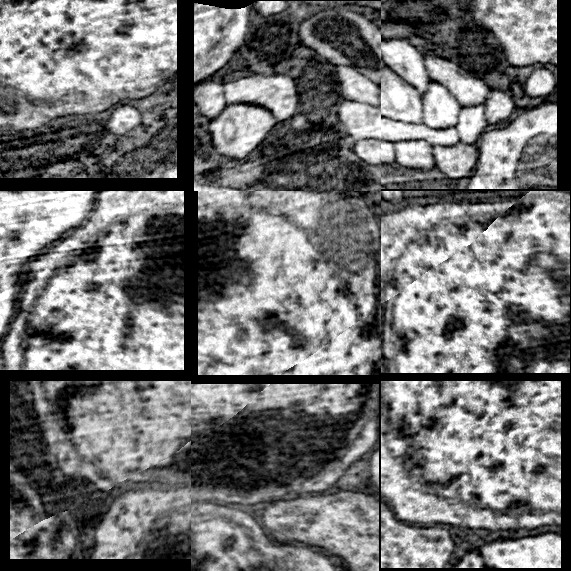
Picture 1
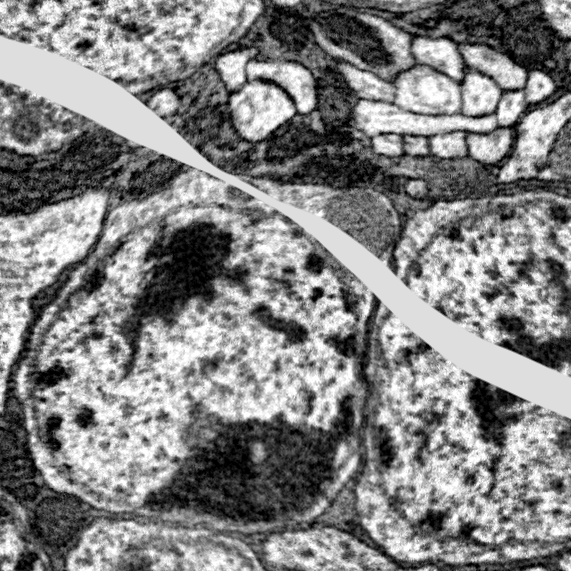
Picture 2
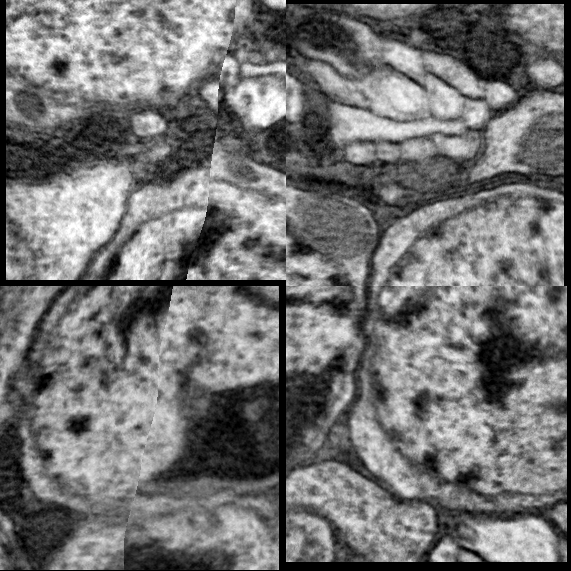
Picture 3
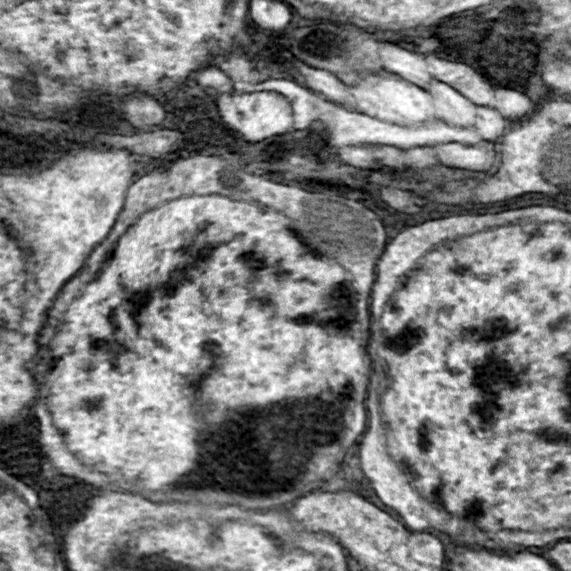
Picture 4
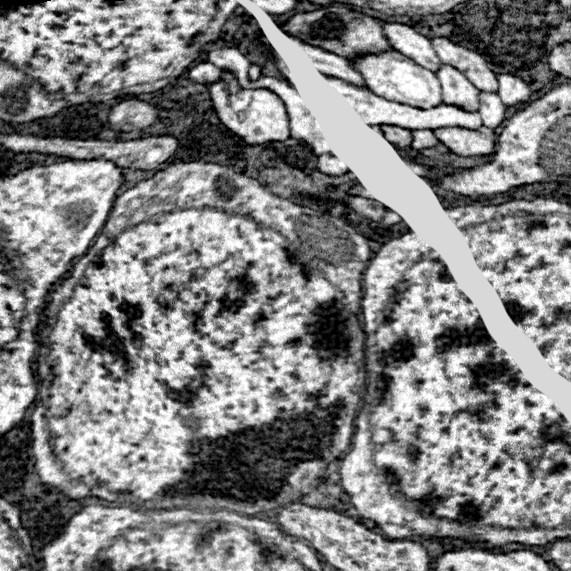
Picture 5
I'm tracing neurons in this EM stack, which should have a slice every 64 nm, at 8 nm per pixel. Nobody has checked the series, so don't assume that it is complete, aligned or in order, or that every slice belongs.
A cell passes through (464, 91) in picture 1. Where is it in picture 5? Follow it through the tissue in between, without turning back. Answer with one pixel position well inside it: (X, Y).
(476, 70)

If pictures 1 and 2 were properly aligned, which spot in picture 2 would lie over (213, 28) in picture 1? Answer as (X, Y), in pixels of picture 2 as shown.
(236, 4)

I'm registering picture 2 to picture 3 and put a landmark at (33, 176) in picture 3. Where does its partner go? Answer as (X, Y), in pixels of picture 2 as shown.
(8, 203)

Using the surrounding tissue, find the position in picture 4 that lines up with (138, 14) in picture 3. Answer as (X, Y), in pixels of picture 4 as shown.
(138, 2)

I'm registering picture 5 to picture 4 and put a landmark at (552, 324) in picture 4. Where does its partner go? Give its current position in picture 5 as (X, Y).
(567, 308)

